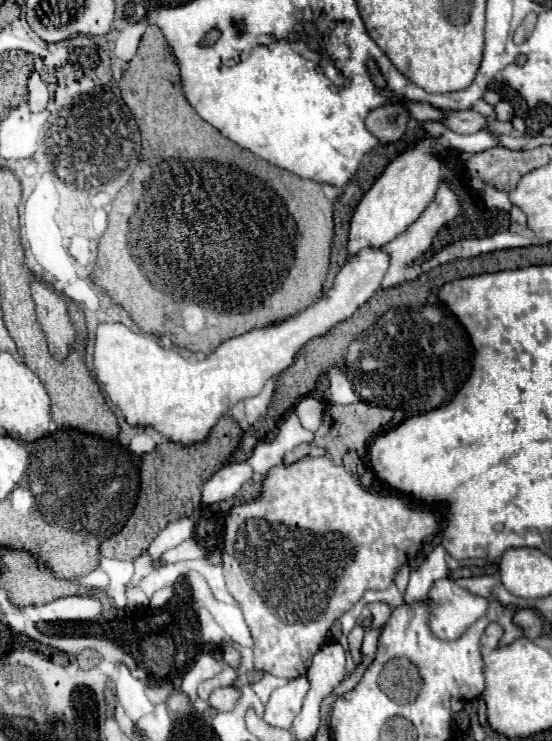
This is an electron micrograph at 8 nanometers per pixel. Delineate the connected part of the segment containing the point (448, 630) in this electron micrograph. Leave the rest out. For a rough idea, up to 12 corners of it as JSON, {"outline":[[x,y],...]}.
{"outline":[[452,579],[434,581],[426,599],[430,631],[464,635],[490,605]]}

